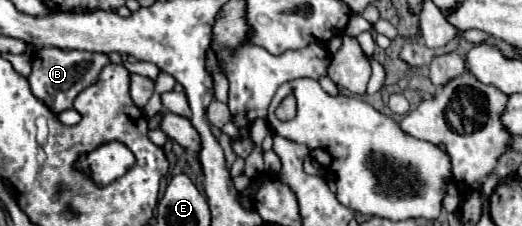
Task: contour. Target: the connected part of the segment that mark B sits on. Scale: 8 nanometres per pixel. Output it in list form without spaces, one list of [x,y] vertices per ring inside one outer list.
[[[40,48],[34,54],[32,62],[32,74],[28,78],[32,94],[42,100],[52,112],[62,112],[72,108],[74,98],[96,80],[100,74],[100,68],[108,64],[108,56],[100,52],[86,52],[86,50],[60,50],[60,48]]]

